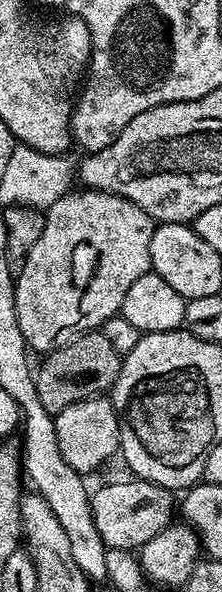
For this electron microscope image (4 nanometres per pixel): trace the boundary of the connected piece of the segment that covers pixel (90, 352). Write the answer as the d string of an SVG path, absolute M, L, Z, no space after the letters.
M102 330L88 331L86 335L78 335L63 347L50 352L43 364L38 364L34 372L37 397L41 397L41 405L51 415L61 409L73 405L82 399L94 399L110 392L114 388L119 370L123 364L121 356L109 340L105 338Z

